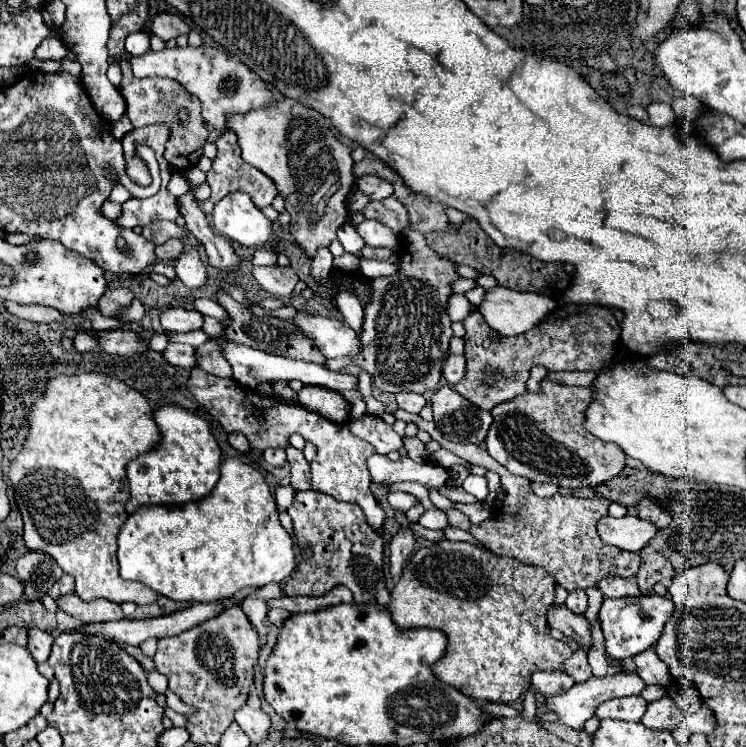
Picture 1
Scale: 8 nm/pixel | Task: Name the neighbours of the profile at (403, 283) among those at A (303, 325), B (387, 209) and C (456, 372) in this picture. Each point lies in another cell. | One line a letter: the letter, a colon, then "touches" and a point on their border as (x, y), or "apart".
A: touches (348, 354)
B: touches (406, 210)
C: touches (442, 369)

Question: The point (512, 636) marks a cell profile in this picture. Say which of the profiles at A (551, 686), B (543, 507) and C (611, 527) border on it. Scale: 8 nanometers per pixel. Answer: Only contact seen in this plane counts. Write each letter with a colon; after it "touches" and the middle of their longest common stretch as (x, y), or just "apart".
A: touches (542, 670)
B: touches (524, 562)
C: apart

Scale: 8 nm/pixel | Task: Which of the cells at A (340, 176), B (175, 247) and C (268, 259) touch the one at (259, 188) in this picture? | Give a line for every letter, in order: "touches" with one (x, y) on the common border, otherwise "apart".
A: touches (243, 158)
B: apart
C: apart

